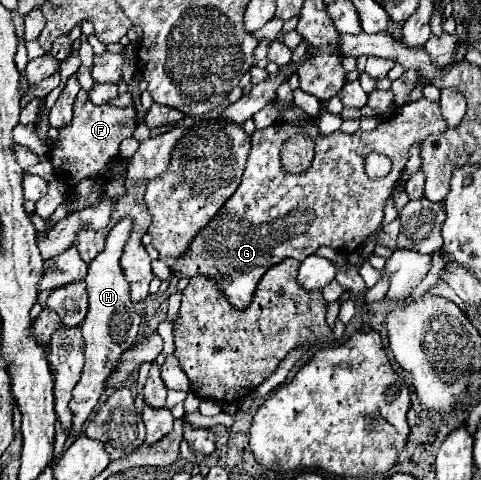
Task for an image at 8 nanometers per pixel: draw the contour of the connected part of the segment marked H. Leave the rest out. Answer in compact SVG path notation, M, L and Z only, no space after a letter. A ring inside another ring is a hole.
M120 220L108 234L106 238L106 248L100 252L92 264L88 266L88 276L84 278L88 286L88 314L82 322L82 332L86 340L86 368L80 376L80 382L72 390L72 400L70 400L70 410L72 410L72 426L68 428L68 434L72 438L78 438L82 434L82 426L88 420L90 412L98 404L98 398L102 396L106 388L108 376L116 370L116 364L122 356L124 350L132 348L138 336L138 324L140 316L132 308L130 300L130 284L122 276L120 268L120 256L122 248L130 236L130 220Z

